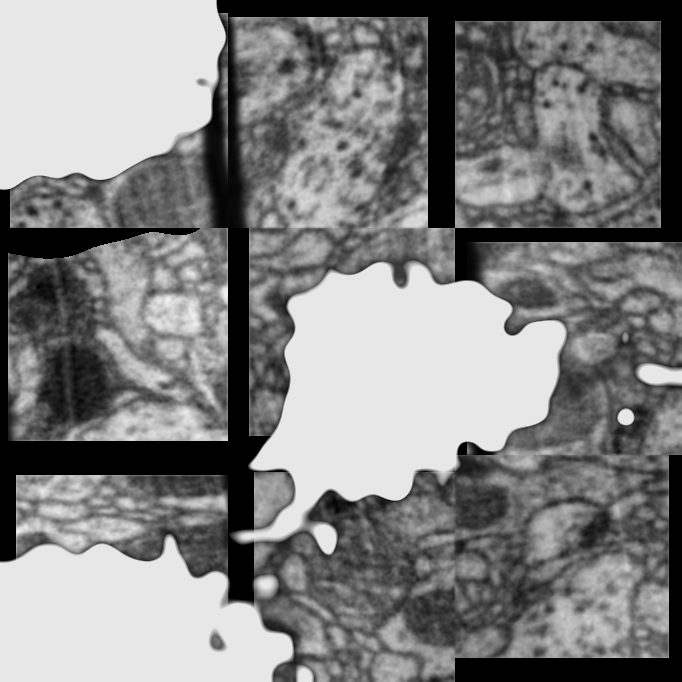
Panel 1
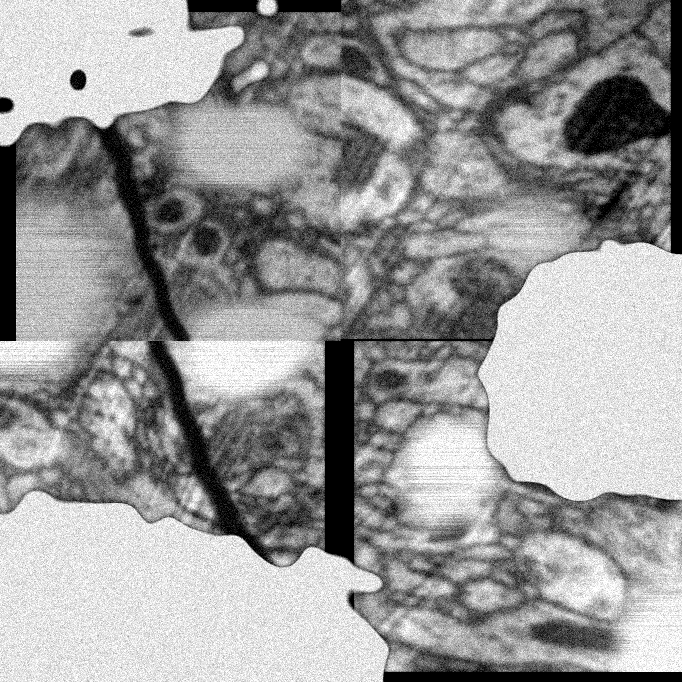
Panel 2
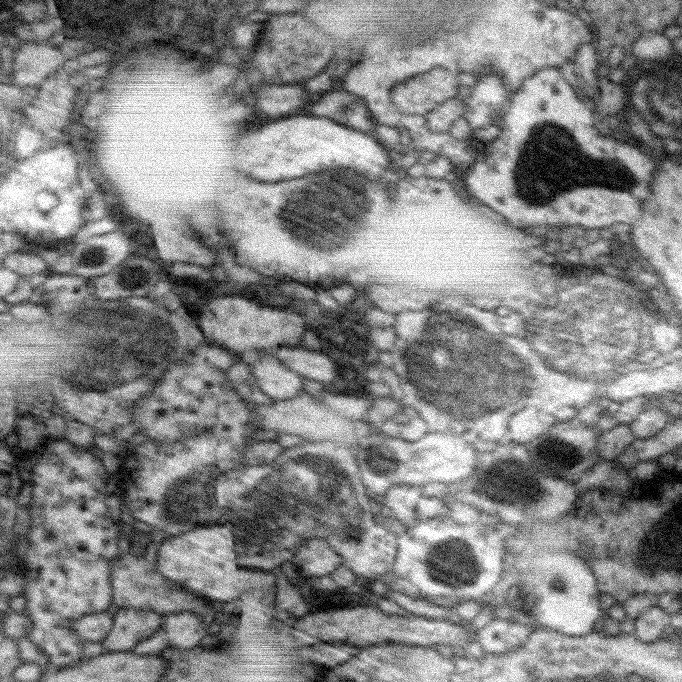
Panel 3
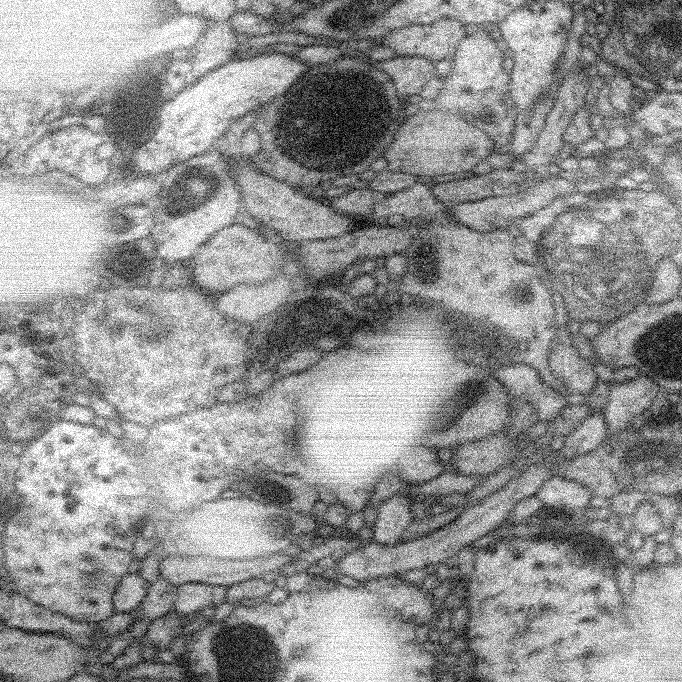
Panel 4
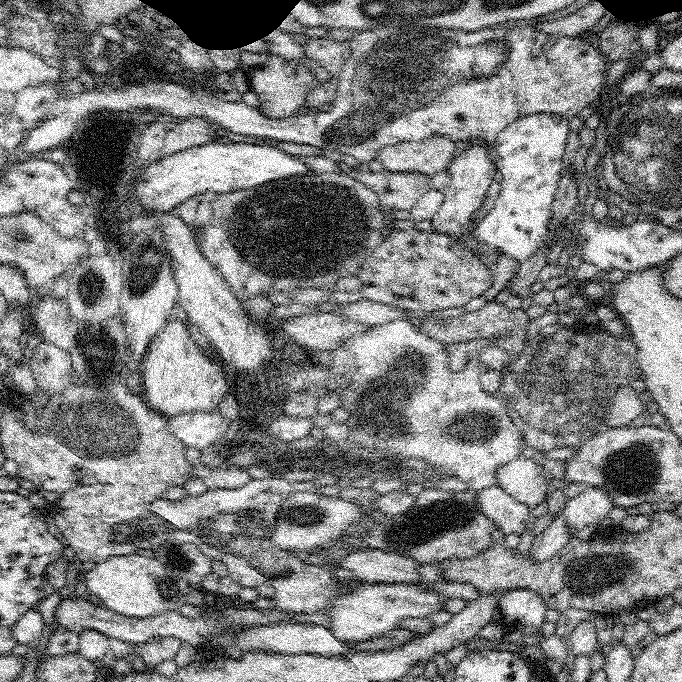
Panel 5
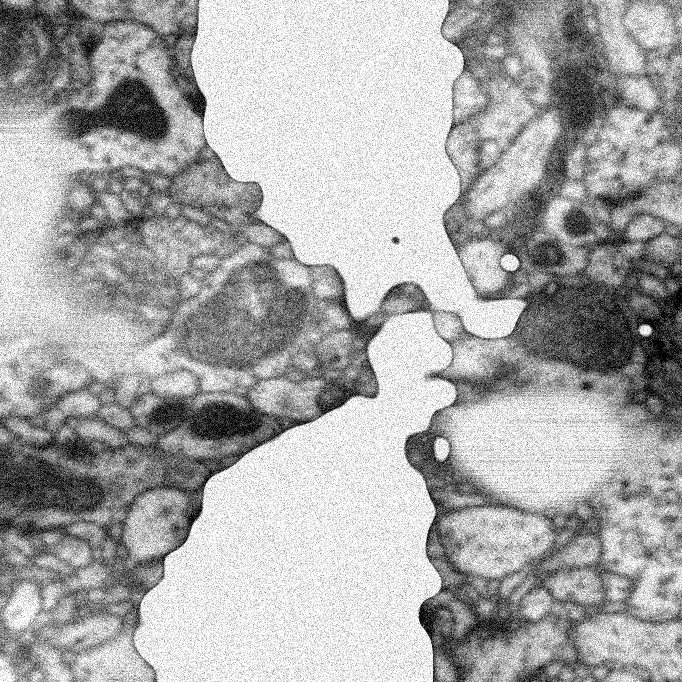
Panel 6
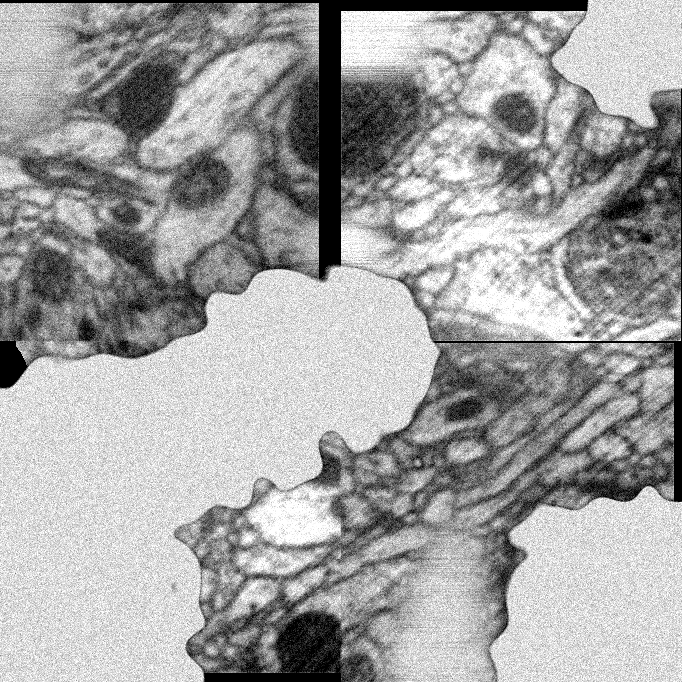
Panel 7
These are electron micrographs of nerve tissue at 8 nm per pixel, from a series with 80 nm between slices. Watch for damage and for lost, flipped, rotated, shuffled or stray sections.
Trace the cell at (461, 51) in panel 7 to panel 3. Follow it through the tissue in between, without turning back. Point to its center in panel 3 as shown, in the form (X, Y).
(417, 96)

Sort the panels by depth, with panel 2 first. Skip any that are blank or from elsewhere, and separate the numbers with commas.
2, 3, 6, 1, 5, 4, 7

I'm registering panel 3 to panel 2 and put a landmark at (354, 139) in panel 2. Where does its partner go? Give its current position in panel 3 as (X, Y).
(339, 192)

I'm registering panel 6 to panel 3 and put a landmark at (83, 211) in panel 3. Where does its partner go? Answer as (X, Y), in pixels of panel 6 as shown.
(587, 173)

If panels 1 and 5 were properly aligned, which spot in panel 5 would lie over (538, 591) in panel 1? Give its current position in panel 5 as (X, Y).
(532, 678)

